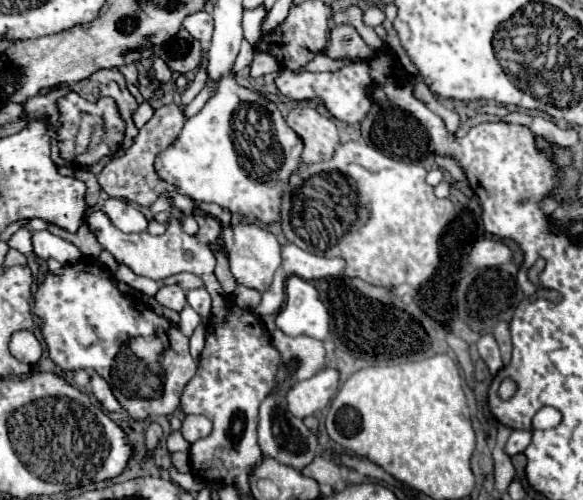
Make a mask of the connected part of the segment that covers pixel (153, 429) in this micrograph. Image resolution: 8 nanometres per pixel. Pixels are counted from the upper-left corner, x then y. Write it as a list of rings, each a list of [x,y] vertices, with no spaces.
[[[151,423],[149,427],[147,427],[147,431],[145,431],[145,445],[147,445],[147,457],[155,451],[155,447],[159,445],[159,441],[161,441],[161,437],[163,437],[163,431],[161,431],[161,427],[157,425],[157,423]]]

